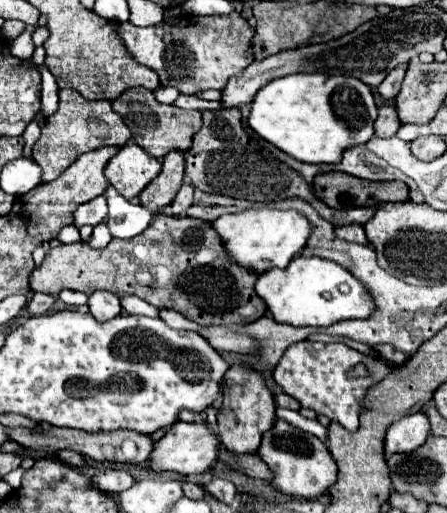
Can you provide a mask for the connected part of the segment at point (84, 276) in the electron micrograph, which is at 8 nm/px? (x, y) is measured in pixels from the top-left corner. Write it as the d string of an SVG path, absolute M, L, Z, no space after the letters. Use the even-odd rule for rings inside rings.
M158 213L148 229L144 229L136 239L112 239L104 249L92 249L84 243L78 245L60 245L52 247L46 255L44 263L34 269L30 277L32 291L58 295L62 289L82 291L92 295L98 289L110 291L118 297L136 295L158 309L170 307L170 295L174 295L174 311L182 313L186 319L198 325L228 325L228 323L252 323L266 313L266 305L254 291L254 283L258 273L246 271L246 267L238 267L230 263L224 255L224 247L212 231L210 223L194 221L194 231L188 235L188 223L192 219L186 217L168 217ZM200 249L212 249L216 265L198 265L196 253ZM176 297L188 299L188 307L198 309L184 309L184 303L176 303ZM242 305L252 305L254 313L242 317L238 309Z

